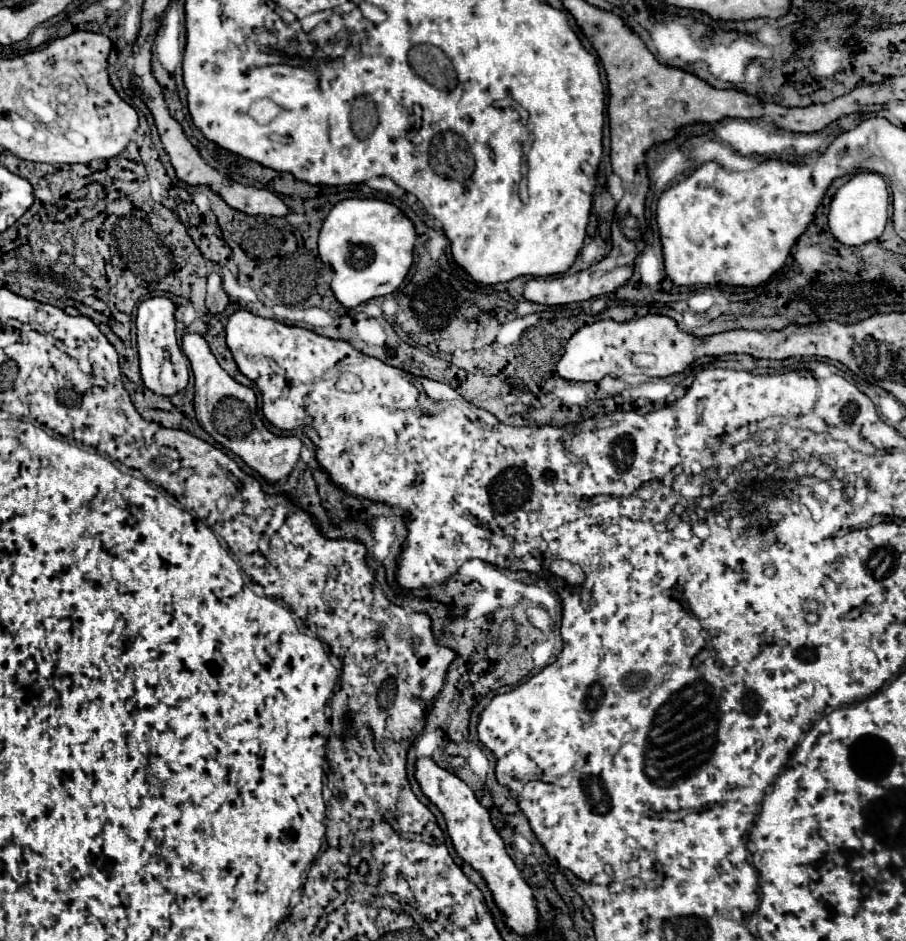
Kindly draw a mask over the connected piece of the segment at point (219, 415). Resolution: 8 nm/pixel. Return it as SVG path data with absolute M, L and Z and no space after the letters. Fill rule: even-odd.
M185 333L181 339L181 347L185 355L191 361L191 371L195 379L195 413L197 421L201 427L225 449L233 451L239 455L253 471L263 475L267 481L283 481L299 461L299 451L301 451L301 439L291 435L291 437L279 437L271 433L261 417L257 415L257 397L255 393L239 385L235 379L227 375L227 371L221 369L217 359L213 357L207 341L199 333Z

